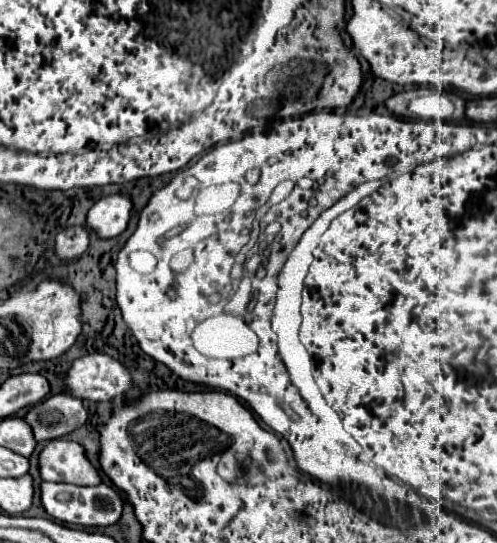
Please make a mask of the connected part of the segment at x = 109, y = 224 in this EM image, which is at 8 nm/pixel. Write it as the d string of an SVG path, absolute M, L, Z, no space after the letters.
M106 196L100 198L86 216L86 226L98 238L120 236L130 220L132 202L126 196Z

